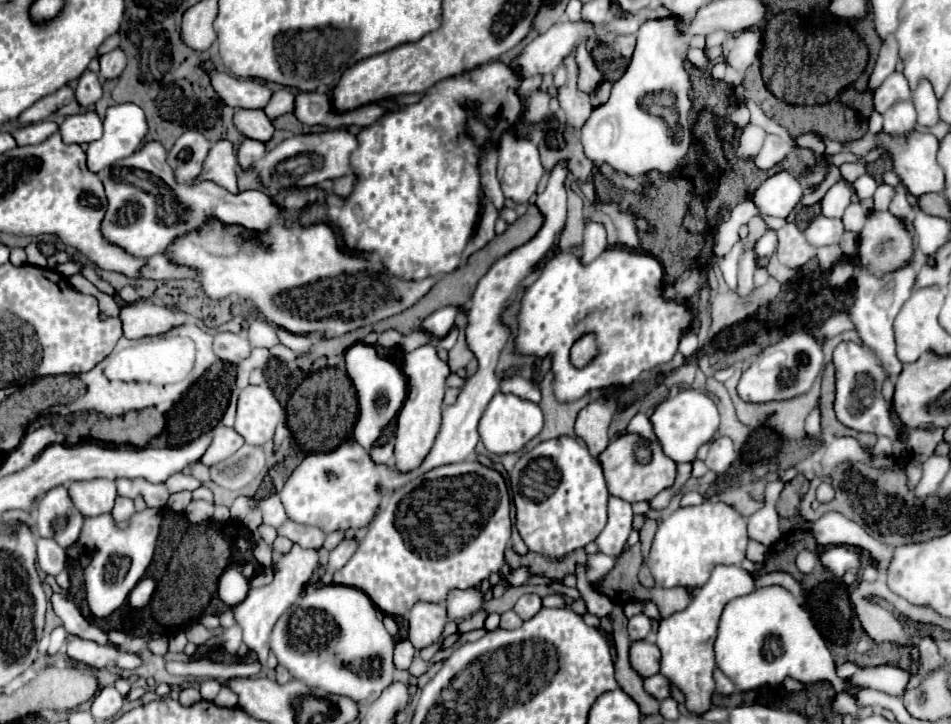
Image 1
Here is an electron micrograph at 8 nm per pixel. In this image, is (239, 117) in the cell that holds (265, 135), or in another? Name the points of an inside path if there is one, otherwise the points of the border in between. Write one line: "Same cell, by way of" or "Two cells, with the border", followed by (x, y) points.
Same cell, by way of (255, 121)

